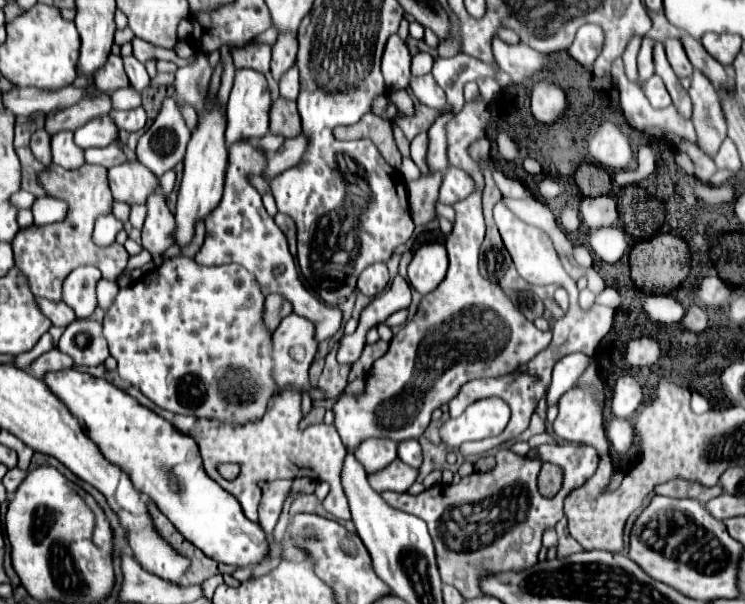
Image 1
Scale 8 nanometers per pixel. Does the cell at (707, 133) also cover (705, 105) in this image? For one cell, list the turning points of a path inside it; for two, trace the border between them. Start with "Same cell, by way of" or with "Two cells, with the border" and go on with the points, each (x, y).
Same cell, by way of (702, 119)

